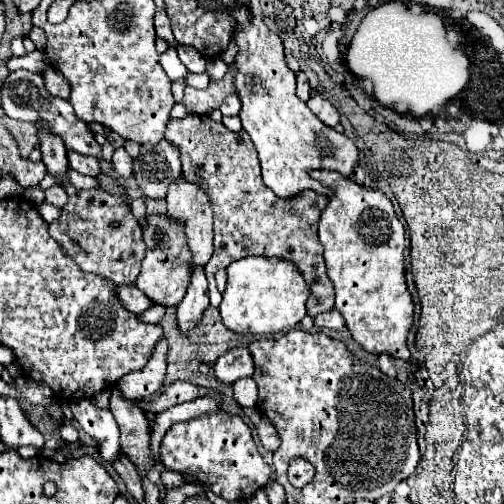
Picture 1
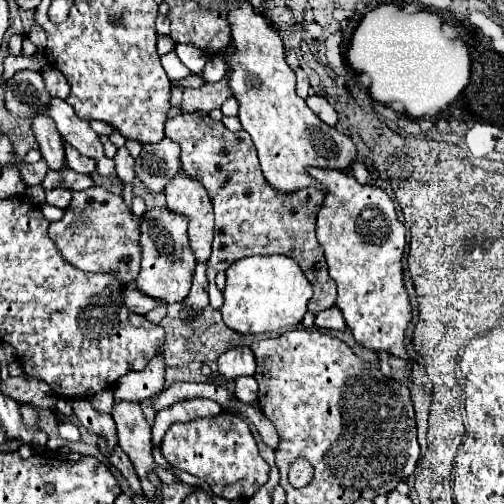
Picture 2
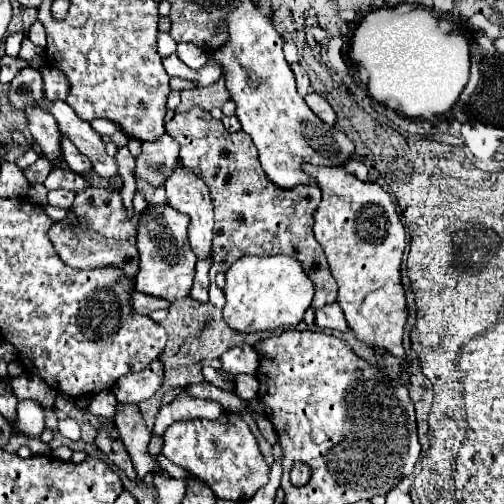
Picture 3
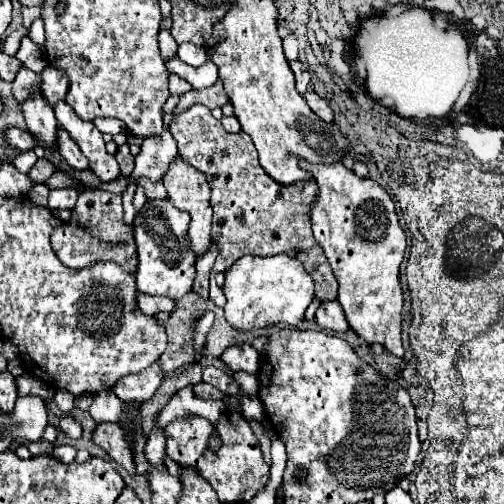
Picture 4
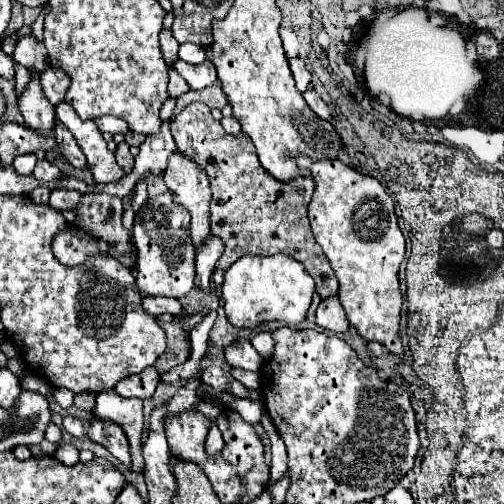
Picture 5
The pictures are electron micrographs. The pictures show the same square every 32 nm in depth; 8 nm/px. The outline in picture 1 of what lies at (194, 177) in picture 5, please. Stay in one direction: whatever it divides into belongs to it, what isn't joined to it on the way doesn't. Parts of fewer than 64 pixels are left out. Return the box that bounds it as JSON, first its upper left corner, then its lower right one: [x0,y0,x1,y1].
[166,178,212,266]

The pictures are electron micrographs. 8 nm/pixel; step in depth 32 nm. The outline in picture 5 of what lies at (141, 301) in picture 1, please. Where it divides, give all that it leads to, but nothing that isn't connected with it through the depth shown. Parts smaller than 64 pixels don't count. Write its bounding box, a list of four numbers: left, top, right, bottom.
[142,298,184,316]

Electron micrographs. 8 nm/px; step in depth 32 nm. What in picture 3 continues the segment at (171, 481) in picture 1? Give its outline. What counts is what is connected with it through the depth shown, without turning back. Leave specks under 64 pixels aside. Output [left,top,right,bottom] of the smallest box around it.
[114,404,170,478]

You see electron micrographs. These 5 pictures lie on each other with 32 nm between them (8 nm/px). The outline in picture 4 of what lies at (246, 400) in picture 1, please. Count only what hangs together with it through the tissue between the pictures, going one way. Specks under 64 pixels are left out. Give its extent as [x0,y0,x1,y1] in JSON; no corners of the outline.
[234,372,258,396]

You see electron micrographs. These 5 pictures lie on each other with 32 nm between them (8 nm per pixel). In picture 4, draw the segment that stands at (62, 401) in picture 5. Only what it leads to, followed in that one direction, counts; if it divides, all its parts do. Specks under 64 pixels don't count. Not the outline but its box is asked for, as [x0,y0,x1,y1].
[53,389,74,413]

